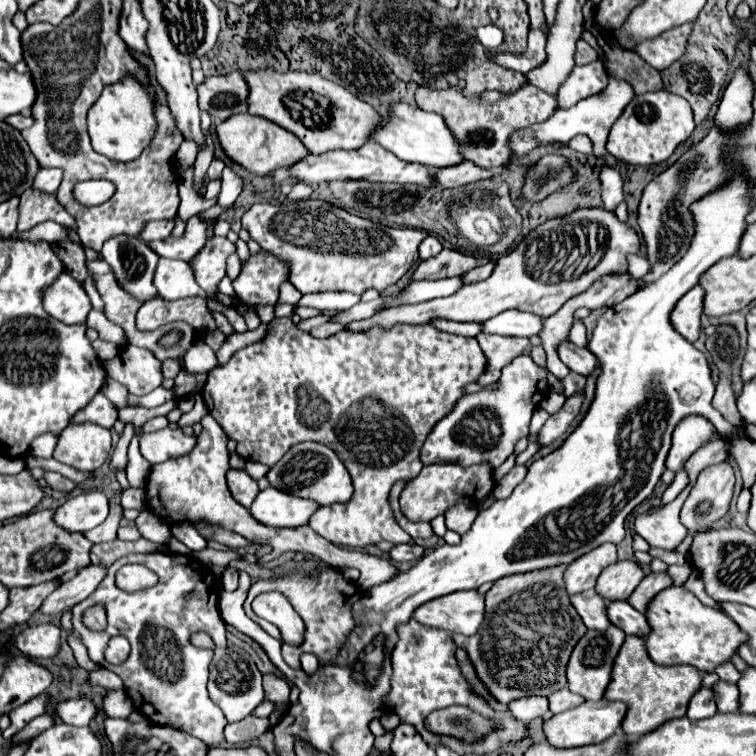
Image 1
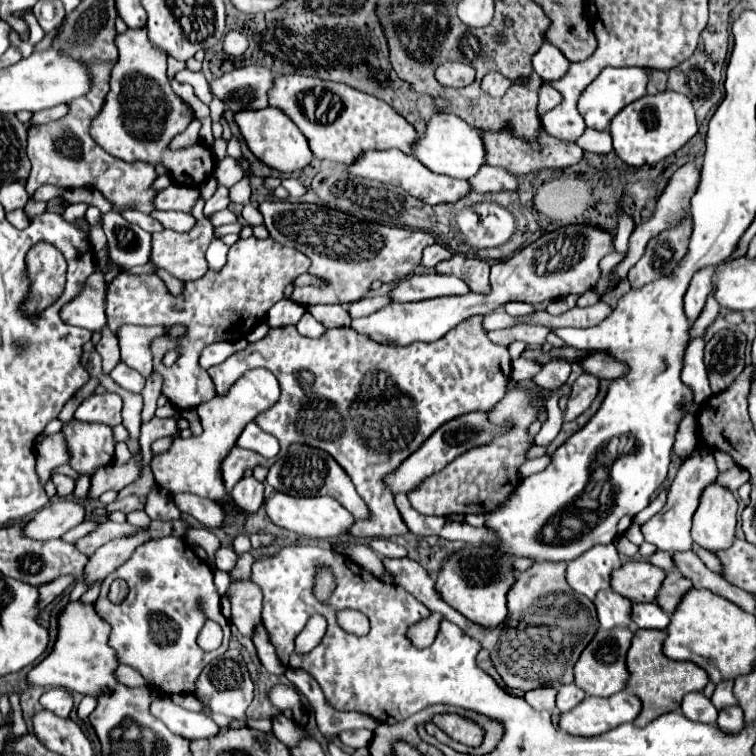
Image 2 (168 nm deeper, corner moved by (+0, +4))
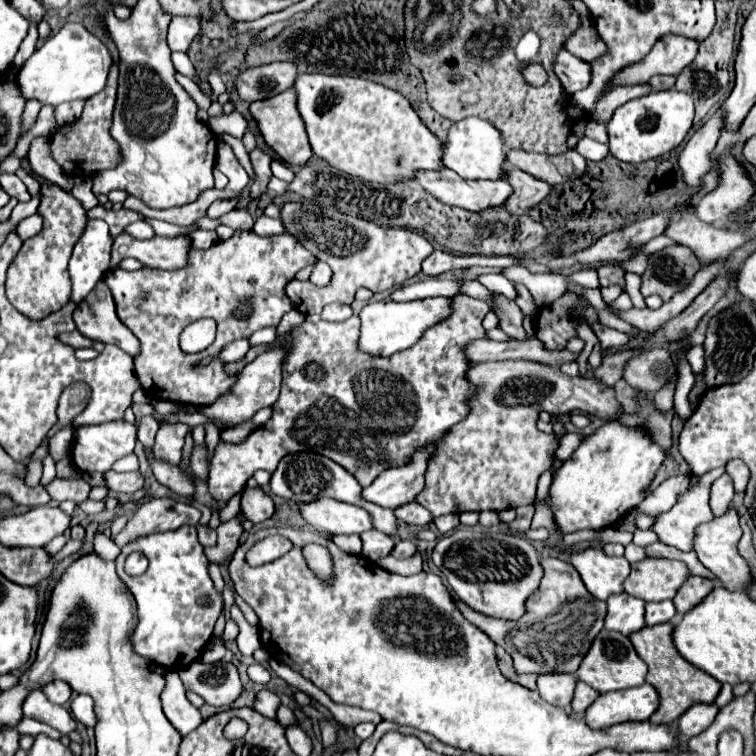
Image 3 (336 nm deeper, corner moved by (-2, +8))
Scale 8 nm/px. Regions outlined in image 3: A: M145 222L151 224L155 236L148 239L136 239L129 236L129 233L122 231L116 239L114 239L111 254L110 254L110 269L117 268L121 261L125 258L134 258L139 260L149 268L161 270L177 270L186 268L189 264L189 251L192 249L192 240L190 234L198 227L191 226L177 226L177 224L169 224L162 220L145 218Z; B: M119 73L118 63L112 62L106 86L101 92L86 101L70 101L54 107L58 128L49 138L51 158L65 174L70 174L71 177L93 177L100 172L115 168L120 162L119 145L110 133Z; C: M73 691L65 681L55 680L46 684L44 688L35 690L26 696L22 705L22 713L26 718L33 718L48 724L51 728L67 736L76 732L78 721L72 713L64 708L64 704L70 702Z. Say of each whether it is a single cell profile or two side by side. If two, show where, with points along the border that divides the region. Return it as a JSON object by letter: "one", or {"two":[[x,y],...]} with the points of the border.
{"A":{"two":[[156,235],[160,234],[169,237],[186,234],[189,236]]},"B":{"two":[[85,101],[77,119],[71,124],[58,127]]},"C":{"two":[[42,689],[41,691],[49,700],[63,706]]}}

